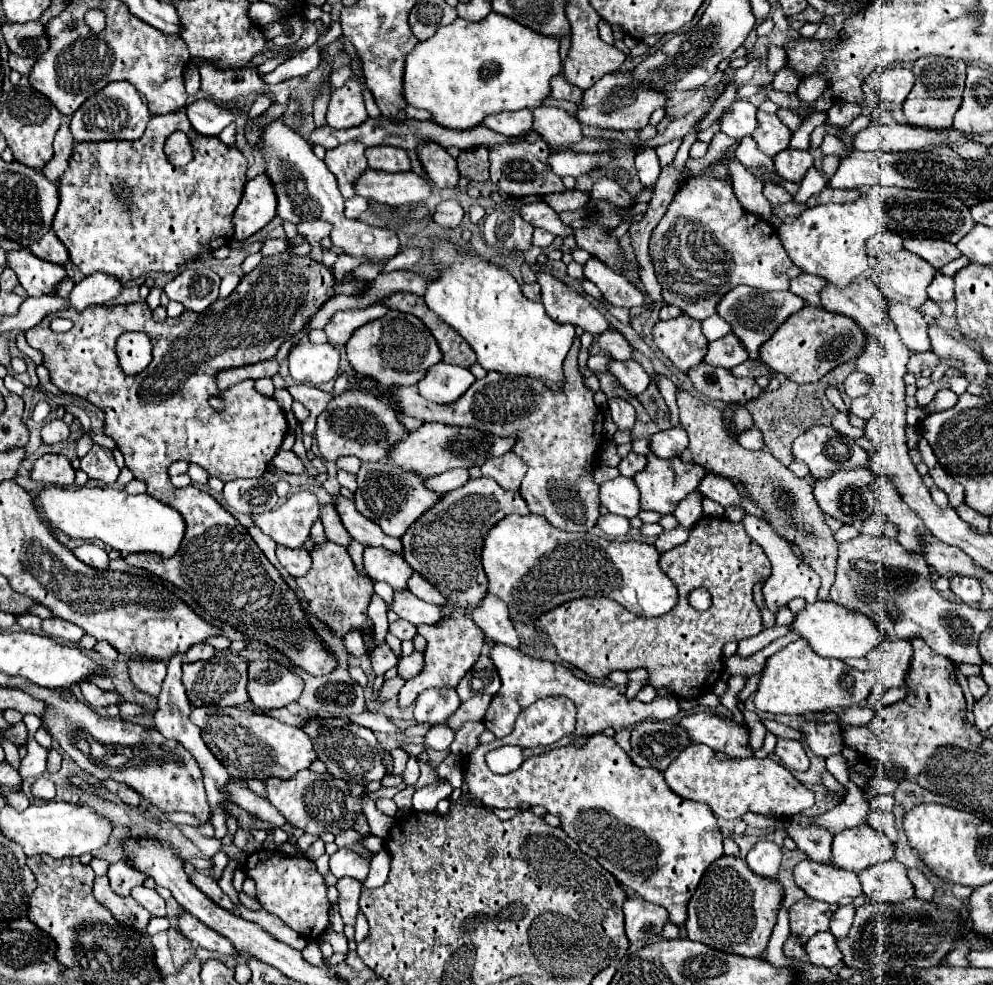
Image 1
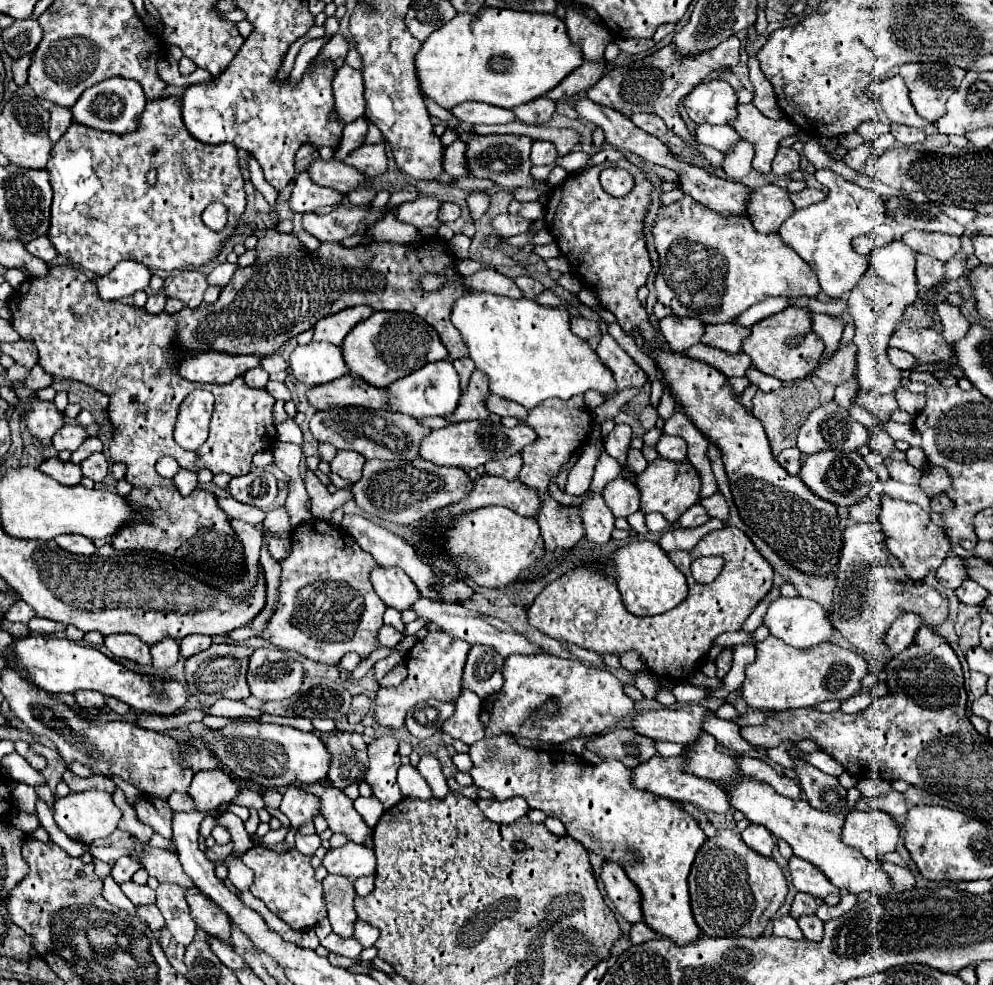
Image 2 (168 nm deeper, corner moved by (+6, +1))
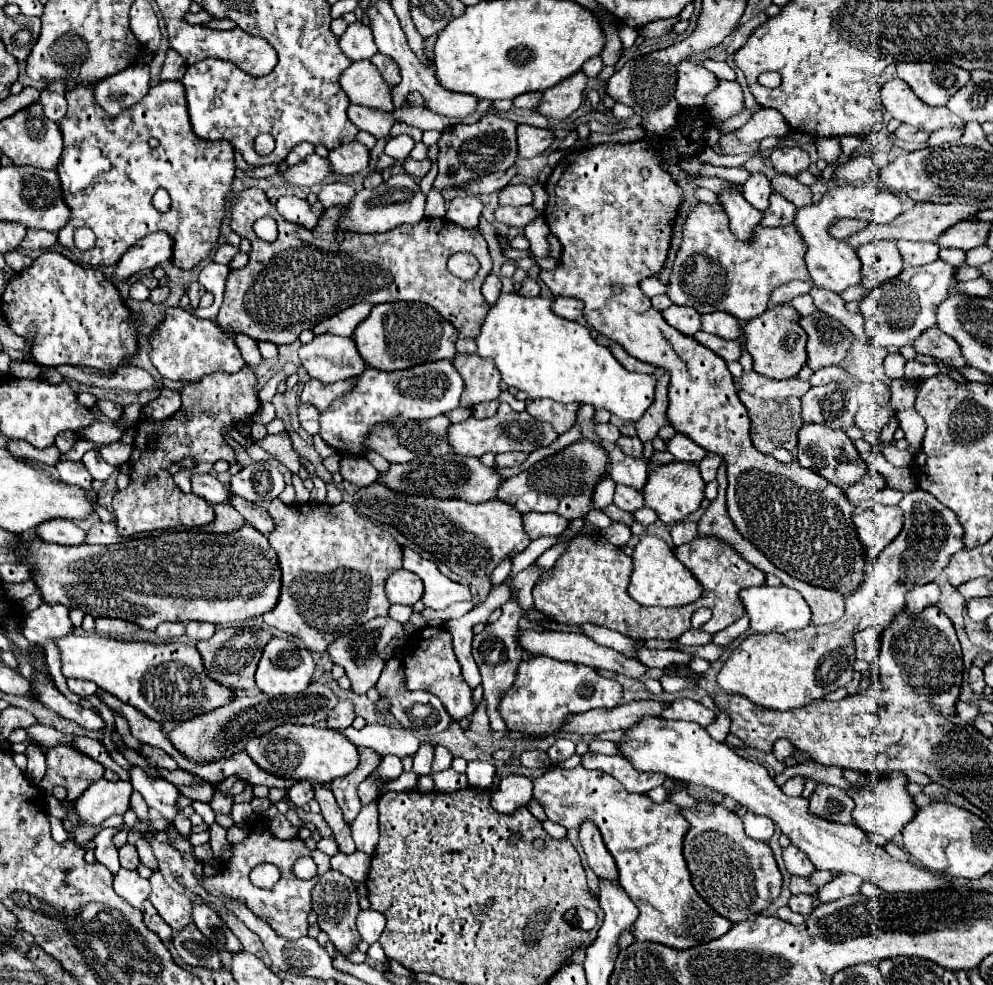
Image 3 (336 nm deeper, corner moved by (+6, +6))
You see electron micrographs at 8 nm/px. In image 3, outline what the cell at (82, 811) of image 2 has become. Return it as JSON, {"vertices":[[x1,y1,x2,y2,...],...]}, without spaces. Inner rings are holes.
{"vertices":[[99,779,75,801,75,811,81,821,101,825,111,815,123,815,129,809,131,791,129,781]]}

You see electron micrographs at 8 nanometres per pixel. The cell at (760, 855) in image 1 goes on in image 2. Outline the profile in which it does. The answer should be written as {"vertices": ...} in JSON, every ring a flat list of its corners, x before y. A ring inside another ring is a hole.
{"vertices":[[749,824,743,832,741,832,741,840,757,850,759,854,763,856,771,856,771,850,773,850,773,836,771,832,765,828,765,826,759,826,759,824]]}

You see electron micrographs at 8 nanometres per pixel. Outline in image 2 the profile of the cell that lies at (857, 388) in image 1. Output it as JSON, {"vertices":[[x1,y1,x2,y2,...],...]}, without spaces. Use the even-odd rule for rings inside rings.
{"vertices":[[839,342,837,354,833,354,829,360,821,362,817,366,815,374,821,380,837,386,837,384,841,384,841,382,845,382,845,380,849,380,849,378,855,376,855,354,857,354,855,344,851,344,851,342,849,344]]}

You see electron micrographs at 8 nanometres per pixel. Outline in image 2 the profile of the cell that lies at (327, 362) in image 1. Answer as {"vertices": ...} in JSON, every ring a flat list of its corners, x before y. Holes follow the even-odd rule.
{"vertices":[[313,340,307,346,297,346,291,352,289,364,295,378,307,386,319,386,349,374,341,348,329,342]]}

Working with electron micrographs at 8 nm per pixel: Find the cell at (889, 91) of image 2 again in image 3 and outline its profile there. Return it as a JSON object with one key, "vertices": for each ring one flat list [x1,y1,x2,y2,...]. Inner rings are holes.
{"vertices":[[891,79,881,89,881,99,885,109,899,119,901,123,909,123,917,129,925,131,937,131,947,125,963,125,959,117,951,115,947,107,929,107,925,105,915,93,911,93,911,87,905,85,901,79]]}

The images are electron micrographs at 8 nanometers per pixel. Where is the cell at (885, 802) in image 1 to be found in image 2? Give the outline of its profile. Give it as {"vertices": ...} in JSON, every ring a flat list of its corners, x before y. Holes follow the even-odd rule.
{"vertices":[[877,778,861,780,855,786,859,786,861,794,863,796,869,796,869,798,879,798,879,796,883,796,883,794,887,794,891,790,891,784,889,782,883,782,883,780,877,780]]}

